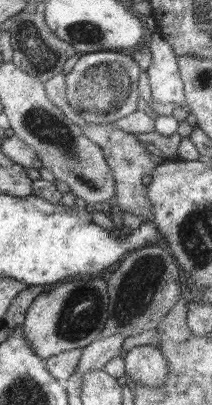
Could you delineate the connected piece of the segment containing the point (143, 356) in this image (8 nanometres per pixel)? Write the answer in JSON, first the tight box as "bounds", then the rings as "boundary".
{"bounds":[124,345,168,386],"boundary":[[[139,345],[124,357],[126,374],[141,386],[163,386],[167,380],[168,361],[158,347]]]}

